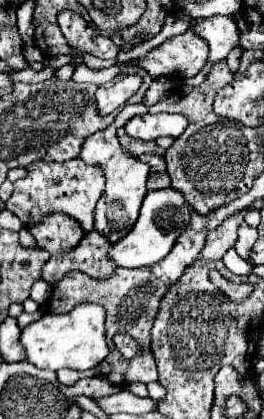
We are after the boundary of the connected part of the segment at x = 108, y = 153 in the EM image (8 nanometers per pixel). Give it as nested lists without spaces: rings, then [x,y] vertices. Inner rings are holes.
[[[142,103],[134,105],[125,105],[119,112],[113,124],[109,126],[109,129],[105,131],[97,131],[95,135],[91,135],[89,139],[85,139],[83,143],[83,149],[81,149],[81,159],[87,163],[87,165],[99,165],[105,173],[105,193],[103,197],[99,199],[97,207],[95,207],[95,229],[101,231],[109,241],[117,243],[121,237],[125,237],[133,223],[137,221],[139,217],[139,207],[141,207],[141,201],[147,193],[147,177],[149,177],[149,165],[147,163],[141,163],[133,153],[129,153],[117,139],[117,128],[123,127],[130,118],[146,114],[149,111],[149,107]]]

